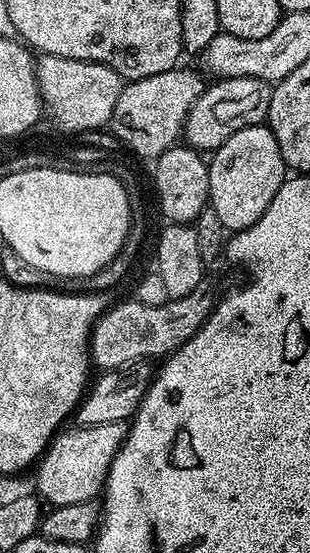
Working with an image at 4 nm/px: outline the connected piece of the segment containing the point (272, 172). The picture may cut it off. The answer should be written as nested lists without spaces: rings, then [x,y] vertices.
[[[268,125],[245,127],[212,151],[209,164],[209,206],[223,220],[226,231],[246,230],[267,212],[275,192],[285,182],[287,167]]]

